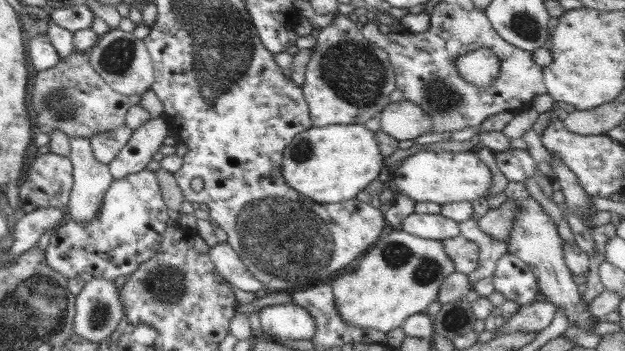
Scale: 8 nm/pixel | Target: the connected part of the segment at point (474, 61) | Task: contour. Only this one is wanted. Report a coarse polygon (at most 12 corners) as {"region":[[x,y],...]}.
{"region":[[486,48],[460,55],[455,64],[467,83],[491,86],[497,56]]}

